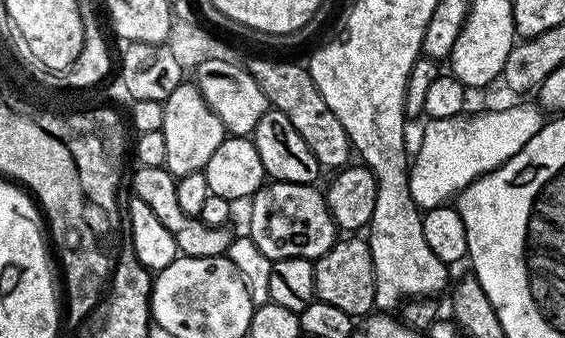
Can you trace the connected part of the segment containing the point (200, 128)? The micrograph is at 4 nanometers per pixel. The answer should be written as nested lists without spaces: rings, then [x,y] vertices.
[[[181,82],[170,94],[162,101],[164,106],[164,117],[160,131],[166,138],[166,158],[163,167],[167,168],[170,175],[177,178],[186,174],[203,172],[204,167],[210,162],[210,154],[222,146],[226,138],[226,133],[218,114],[206,106],[202,94],[196,89],[195,83]]]

